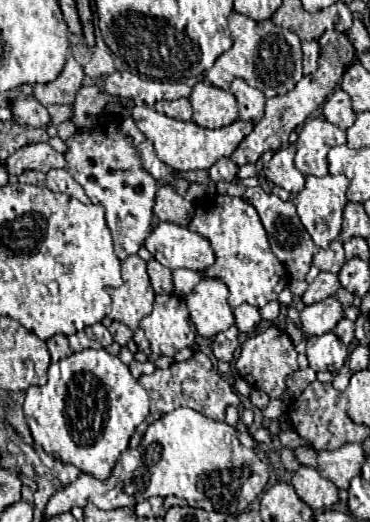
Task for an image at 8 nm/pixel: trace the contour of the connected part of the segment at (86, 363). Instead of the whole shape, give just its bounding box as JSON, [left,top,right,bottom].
[23,350,149,480]

